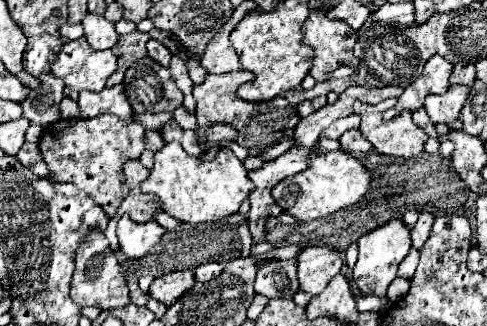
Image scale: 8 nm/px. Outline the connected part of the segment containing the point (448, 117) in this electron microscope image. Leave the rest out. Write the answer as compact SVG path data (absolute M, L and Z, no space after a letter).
M451 86L445 94L427 96L425 110L433 124L447 124L451 128L459 126L459 112L469 96L469 86Z

